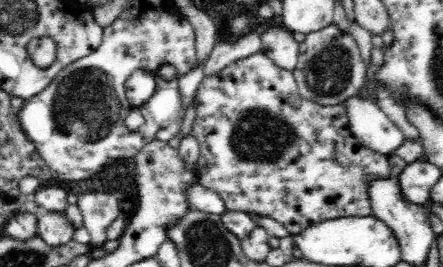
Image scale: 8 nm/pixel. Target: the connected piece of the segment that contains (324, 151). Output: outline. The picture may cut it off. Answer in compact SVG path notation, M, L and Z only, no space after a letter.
M262 51L231 62L218 75L205 77L200 86L198 86L198 90L196 90L194 101L196 101L196 120L192 124L191 134L198 141L198 145L200 145L197 178L202 186L214 190L222 197L227 211L241 211L248 214L254 213L256 216L267 216L284 225L291 235L300 234L303 230L308 229L309 226L318 225L326 220L334 220L334 218L354 217L355 215L373 216L370 195L368 195L370 182L376 180L376 178L393 177L388 156L378 154L370 148L364 147L352 135L346 105L341 103L321 106L300 97L298 84L295 82L293 72L277 66Z

